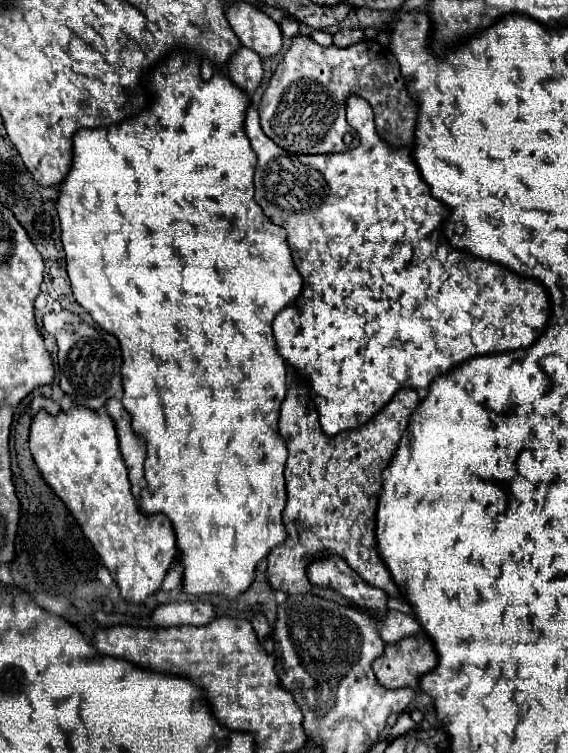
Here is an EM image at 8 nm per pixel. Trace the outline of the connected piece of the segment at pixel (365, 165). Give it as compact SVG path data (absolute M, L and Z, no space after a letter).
M351 96L351 100L347 100L347 122L357 130L357 134L361 138L361 144L355 150L347 150L341 154L298 155L283 152L283 148L279 148L271 138L263 136L263 130L259 126L259 114L253 106L249 108L247 118L245 118L245 130L251 140L253 150L257 154L255 200L273 224L285 228L293 264L303 278L303 290L301 290L299 298L295 300L295 304L285 308L272 324L275 346L279 350L279 356L285 360L285 364L289 364L295 372L299 372L299 376L309 384L309 398L315 404L321 428L327 436L337 436L339 432L353 430L353 428L367 424L387 404L387 400L391 400L391 396L399 388L413 388L413 390L429 388L431 380L435 380L437 376L443 376L443 372L449 372L451 368L455 368L455 364L461 364L469 358L529 348L541 336L543 328L547 326L547 318L549 318L549 310L551 310L547 292L543 286L539 286L539 282L521 278L515 272L511 272L495 262L487 262L487 260L479 260L477 256L469 256L469 252L453 250L447 244L441 230L443 230L443 222L449 216L449 210L429 194L427 184L419 176L419 170L409 156L409 148L395 150L389 144L383 144L383 140L375 132L374 113L368 102L359 100L359 96Z

